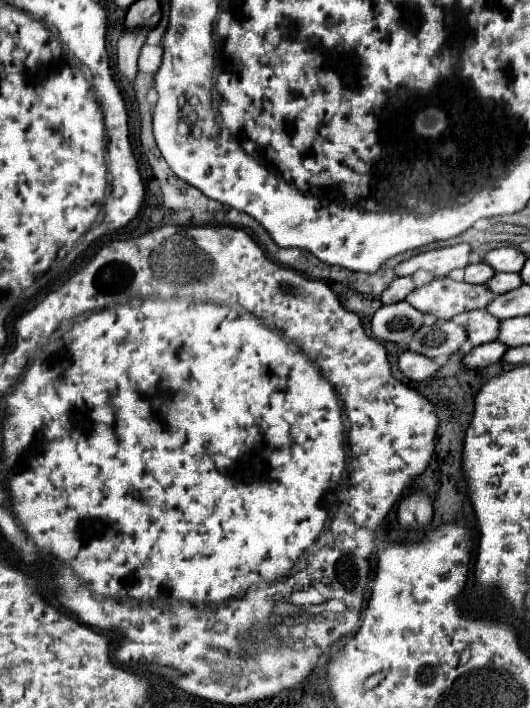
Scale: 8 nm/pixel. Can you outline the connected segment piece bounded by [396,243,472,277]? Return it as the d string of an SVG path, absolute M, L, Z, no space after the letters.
M460 243L454 247L418 253L408 261L402 261L396 267L396 275L412 275L418 269L424 269L424 271L430 271L434 277L446 277L452 269L466 267L470 263L470 251L472 249L468 243Z

